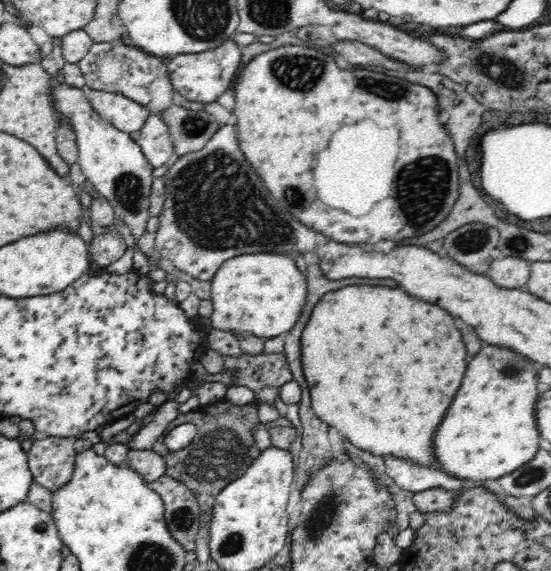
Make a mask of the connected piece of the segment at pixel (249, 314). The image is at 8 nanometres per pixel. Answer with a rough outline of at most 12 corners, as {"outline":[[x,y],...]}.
{"outline":[[290,255],[224,260],[210,326],[284,334],[306,304]]}

